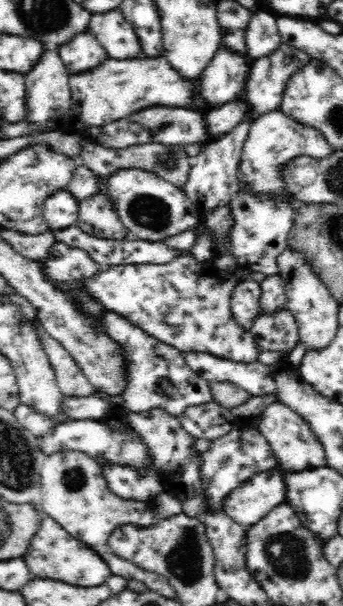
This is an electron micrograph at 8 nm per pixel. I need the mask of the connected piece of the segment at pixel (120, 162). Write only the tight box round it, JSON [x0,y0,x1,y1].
[78,141,192,189]

